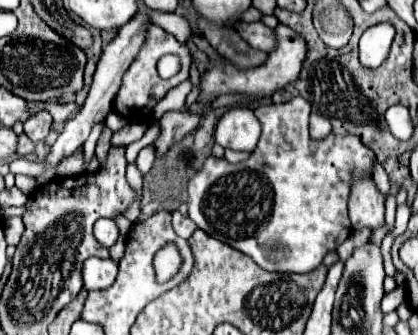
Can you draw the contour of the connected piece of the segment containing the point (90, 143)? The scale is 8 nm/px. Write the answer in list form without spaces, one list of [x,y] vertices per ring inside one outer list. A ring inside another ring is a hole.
[[[98,123],[98,125],[92,129],[92,133],[90,133],[88,141],[84,143],[84,155],[86,155],[86,163],[90,163],[90,159],[92,159],[92,155],[94,155],[94,147],[96,147],[96,141],[98,141],[98,137],[100,137],[102,129],[104,129],[104,123]]]

